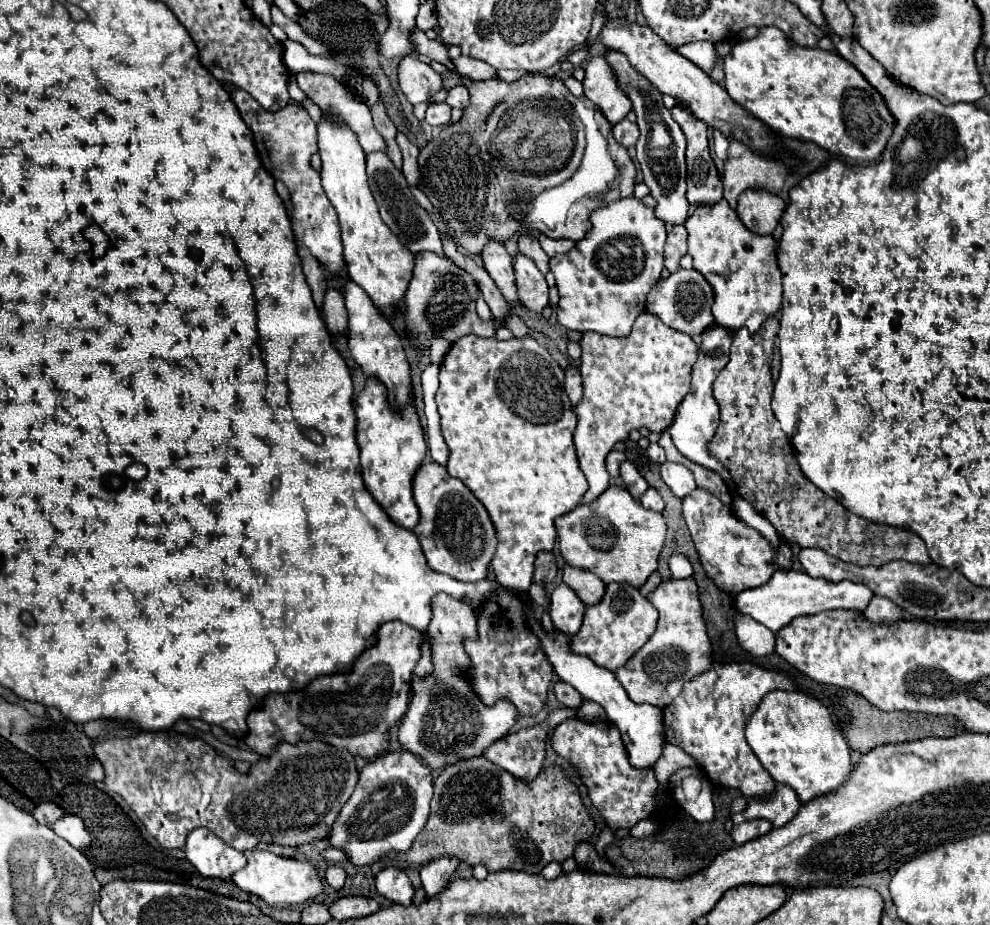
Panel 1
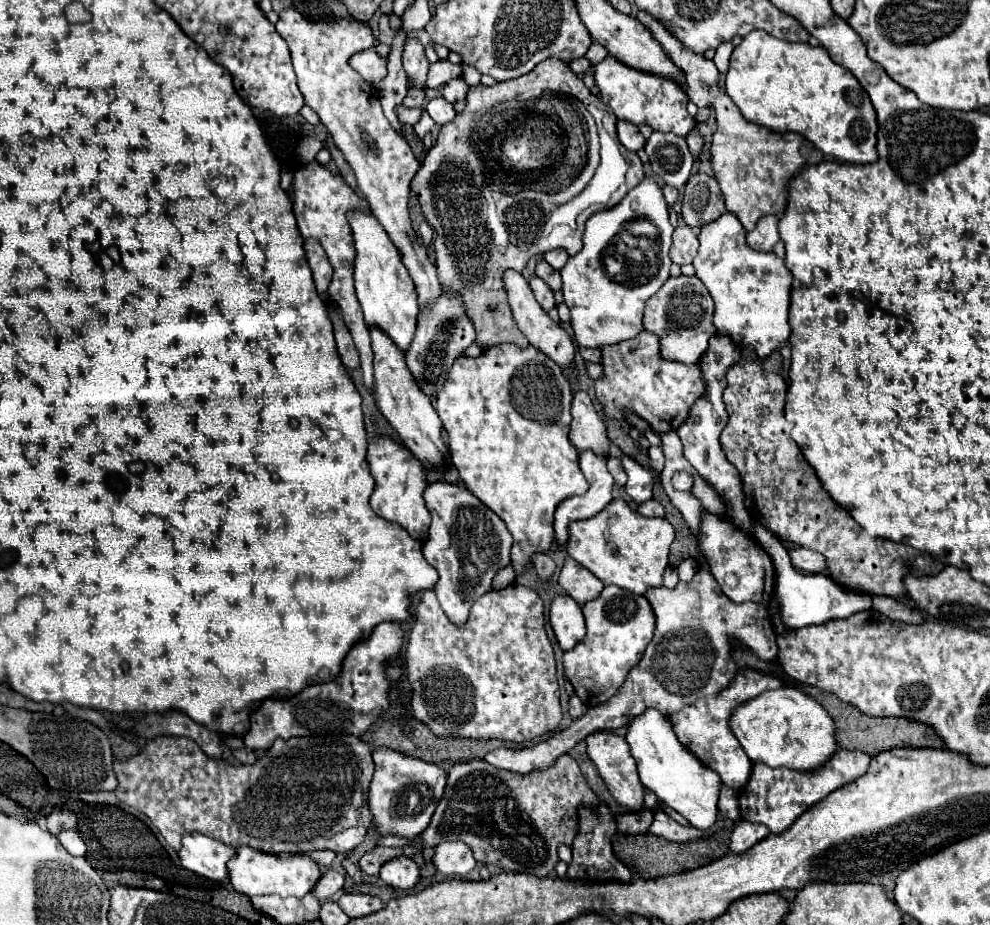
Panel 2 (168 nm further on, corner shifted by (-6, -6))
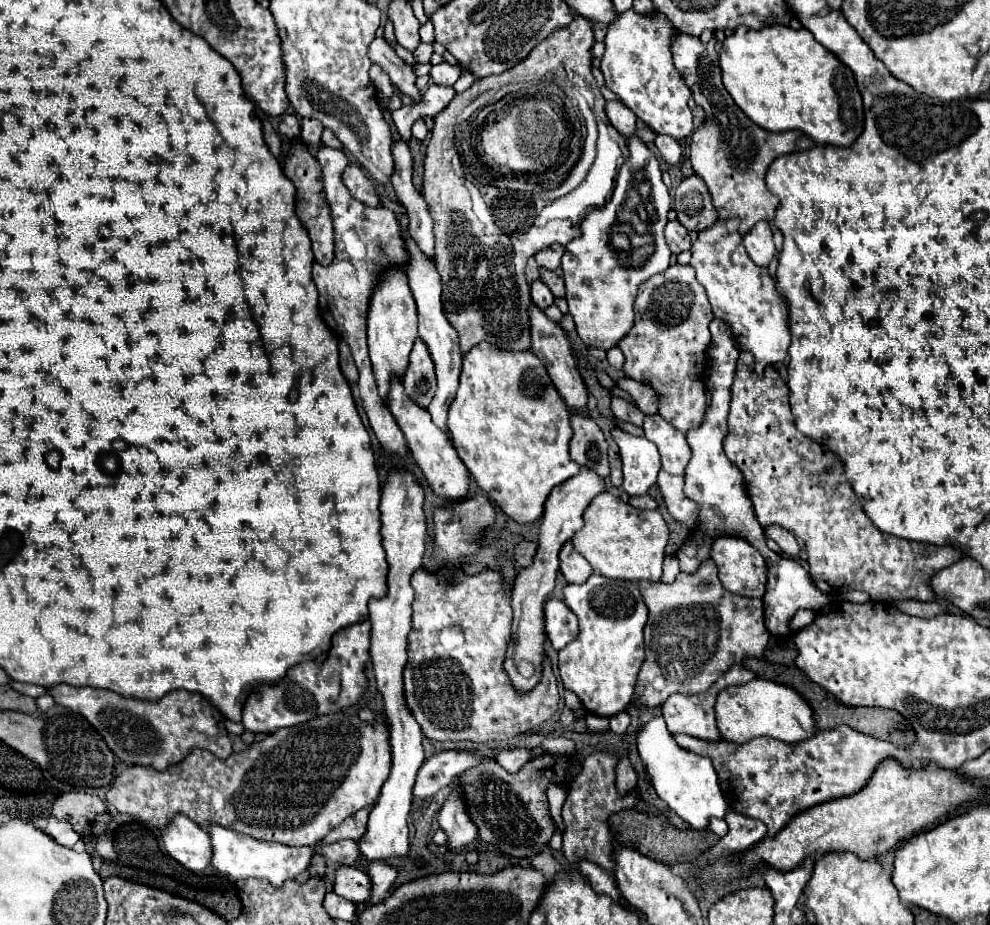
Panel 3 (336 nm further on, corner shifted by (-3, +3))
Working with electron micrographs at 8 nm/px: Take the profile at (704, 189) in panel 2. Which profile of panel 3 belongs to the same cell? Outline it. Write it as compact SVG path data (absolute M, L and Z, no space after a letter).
M697 174L683 178L675 188L675 212L677 220L693 232L701 232L717 220L717 210L711 204L707 184Z

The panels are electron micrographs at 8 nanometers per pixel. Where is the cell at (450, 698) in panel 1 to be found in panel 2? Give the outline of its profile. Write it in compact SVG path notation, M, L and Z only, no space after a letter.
M436 481L424 491L426 507L432 513L432 525L428 539L422 547L424 559L438 571L438 583L434 585L440 607L452 623L466 623L474 601L488 593L492 577L510 565L512 535L478 497L458 485Z

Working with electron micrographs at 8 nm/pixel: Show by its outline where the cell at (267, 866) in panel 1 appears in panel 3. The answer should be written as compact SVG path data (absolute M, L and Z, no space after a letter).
M219 824L209 826L211 844L213 844L213 860L211 864L225 876L231 876L233 880L247 880L247 878L265 878L271 882L271 886L283 886L287 880L295 880L301 872L305 872L311 864L311 858L315 856L315 850L311 846L283 846L277 842L263 842L255 840L251 836L239 834L235 830L227 830Z

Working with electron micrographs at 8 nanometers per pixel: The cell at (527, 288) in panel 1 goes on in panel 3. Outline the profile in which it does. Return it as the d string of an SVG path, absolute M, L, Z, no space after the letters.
M535 280L531 282L531 300L539 306L539 308L547 308L553 304L555 296L551 294L551 290L541 282L541 280Z

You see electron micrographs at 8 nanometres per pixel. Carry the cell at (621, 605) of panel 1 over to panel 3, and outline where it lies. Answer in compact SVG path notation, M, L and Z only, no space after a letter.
M591 574L585 584L565 586L563 594L563 602L579 618L579 638L559 650L561 680L565 688L579 696L591 714L615 716L629 708L637 672L645 658L643 628L647 622L647 606L635 582L611 580L601 574Z

